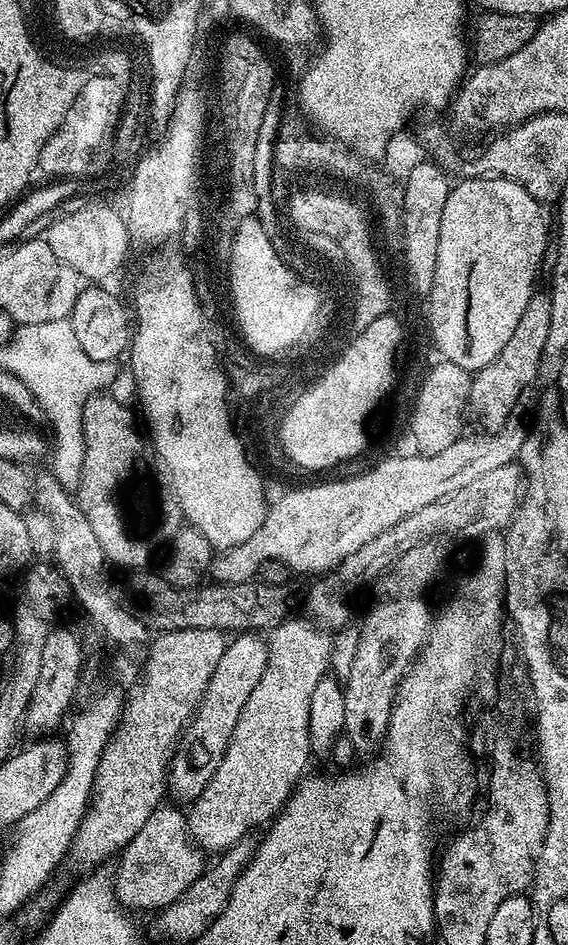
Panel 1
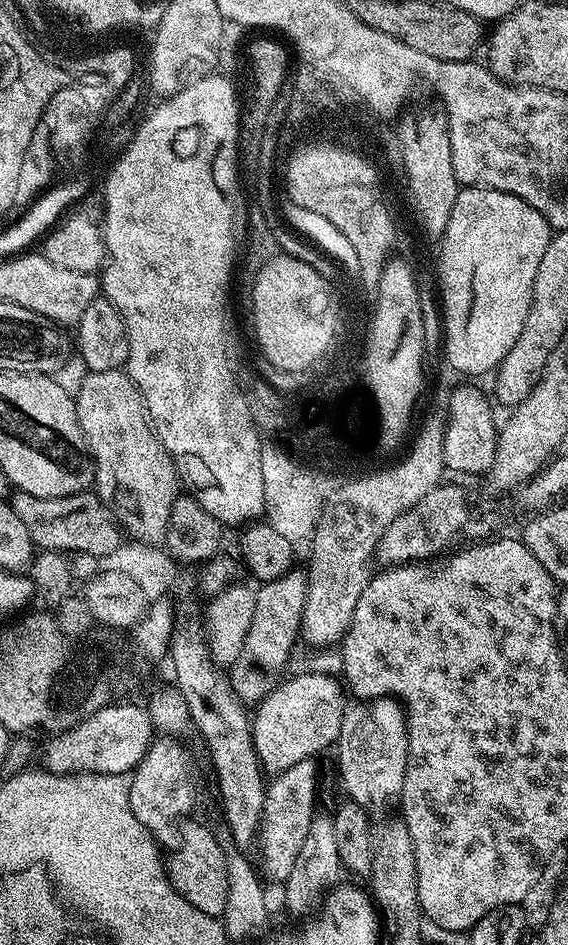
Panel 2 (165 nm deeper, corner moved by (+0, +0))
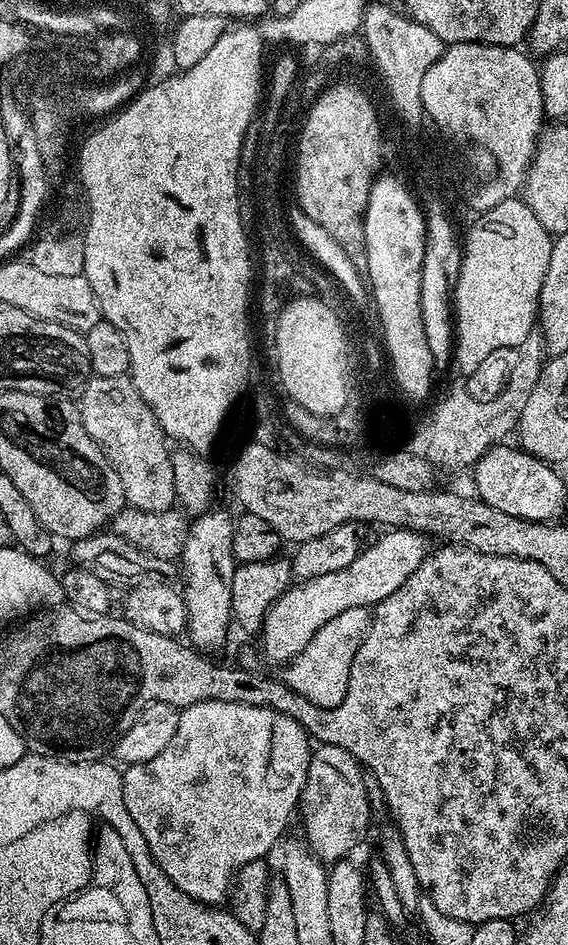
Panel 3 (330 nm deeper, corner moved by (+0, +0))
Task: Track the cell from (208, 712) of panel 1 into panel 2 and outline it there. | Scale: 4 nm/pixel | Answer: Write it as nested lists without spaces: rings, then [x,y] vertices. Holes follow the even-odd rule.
[[[293,570],[282,578],[274,578],[274,582],[260,584],[255,589],[254,622],[250,622],[250,634],[246,634],[244,648],[230,668],[230,683],[234,694],[245,705],[259,704],[281,683],[285,675],[284,667],[292,656],[292,647],[296,640],[298,644],[301,639],[300,623],[308,593],[308,581],[303,571]]]

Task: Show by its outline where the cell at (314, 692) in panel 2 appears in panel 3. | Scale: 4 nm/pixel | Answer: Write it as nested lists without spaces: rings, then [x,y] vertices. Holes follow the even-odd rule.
[[[207,700],[191,704],[189,708],[183,709],[178,718],[178,728],[174,730],[174,738],[170,738],[170,746],[162,750],[162,754],[150,758],[150,762],[141,764],[129,764],[123,769],[124,777],[124,801],[130,818],[142,830],[142,838],[146,838],[146,846],[150,854],[158,862],[158,866],[170,878],[170,882],[182,894],[194,898],[205,906],[220,906],[229,899],[234,887],[236,873],[242,866],[246,866],[255,860],[264,860],[267,852],[281,843],[280,835],[288,828],[288,819],[297,811],[301,800],[301,792],[307,781],[308,763],[310,757],[310,737],[304,731],[304,727],[296,722],[294,718],[279,712],[274,708],[263,708],[253,704],[235,704],[225,700]]]

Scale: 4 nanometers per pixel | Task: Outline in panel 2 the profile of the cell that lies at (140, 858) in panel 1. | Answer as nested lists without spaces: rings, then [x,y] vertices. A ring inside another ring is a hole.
[[[187,824],[183,825],[185,828],[180,832],[180,845],[177,846],[176,853],[167,857],[168,877],[181,900],[198,906],[198,910],[206,914],[223,917],[228,894],[225,845],[222,846],[216,841],[216,836],[210,829],[203,828],[200,824]]]

